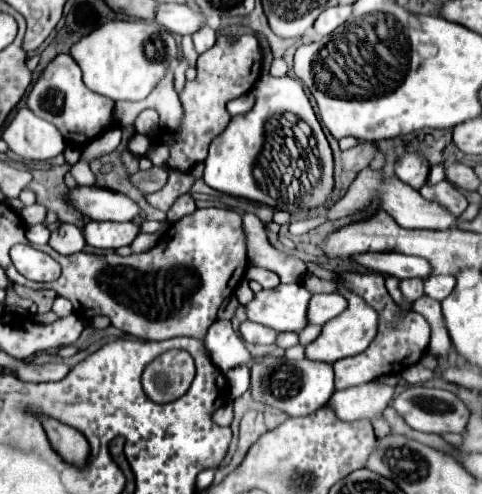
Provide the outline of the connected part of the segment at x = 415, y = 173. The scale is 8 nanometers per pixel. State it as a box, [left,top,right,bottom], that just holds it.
[395,152,429,190]

